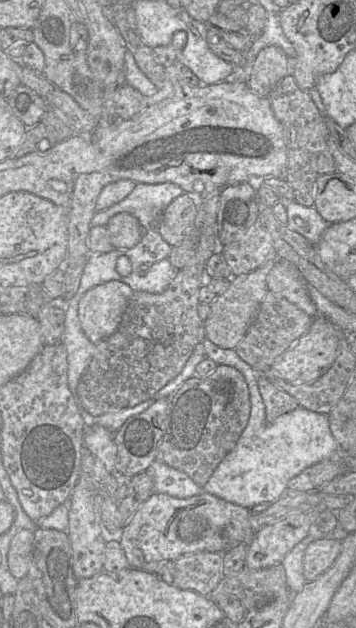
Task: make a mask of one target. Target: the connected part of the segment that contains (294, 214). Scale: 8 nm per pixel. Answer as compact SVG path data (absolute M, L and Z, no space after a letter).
M292 200L288 203L286 211L288 217L286 225L313 244L320 240L329 226L314 206L304 206Z

